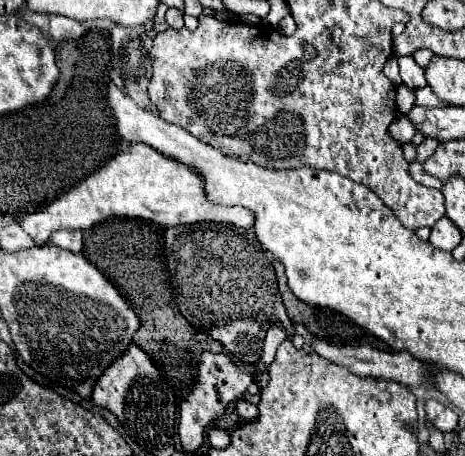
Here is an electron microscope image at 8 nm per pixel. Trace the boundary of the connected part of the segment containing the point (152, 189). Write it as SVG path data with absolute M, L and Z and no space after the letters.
M134 143L128 151L118 153L102 169L88 175L78 187L56 199L50 207L26 215L22 219L22 229L38 243L44 243L58 229L88 229L108 217L138 217L164 227L194 225L200 221L230 223L244 229L254 227L254 215L246 207L208 203L204 183L192 167L144 143Z

